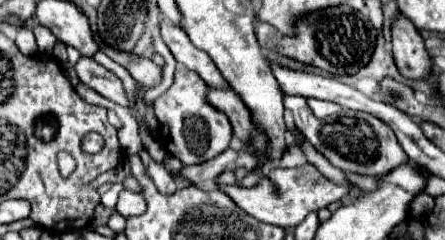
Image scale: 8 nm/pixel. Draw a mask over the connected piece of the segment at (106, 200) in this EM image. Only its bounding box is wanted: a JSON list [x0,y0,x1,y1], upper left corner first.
[101,184,123,208]

